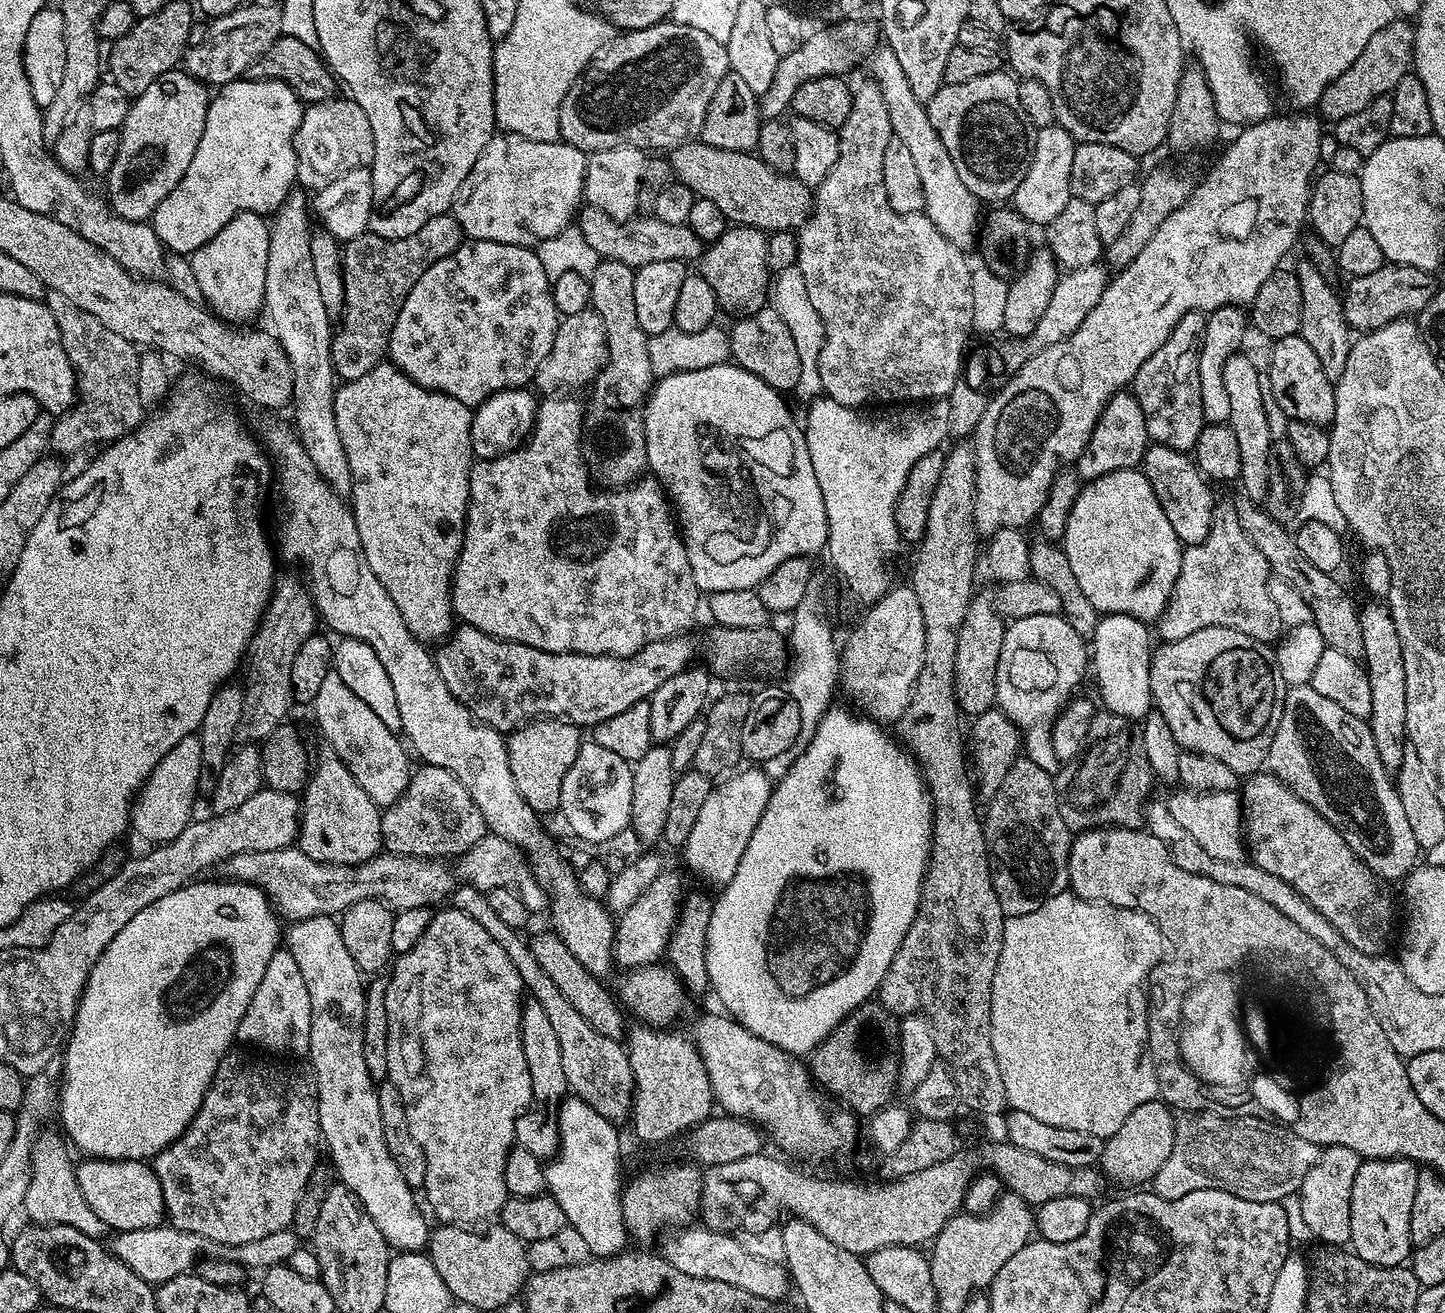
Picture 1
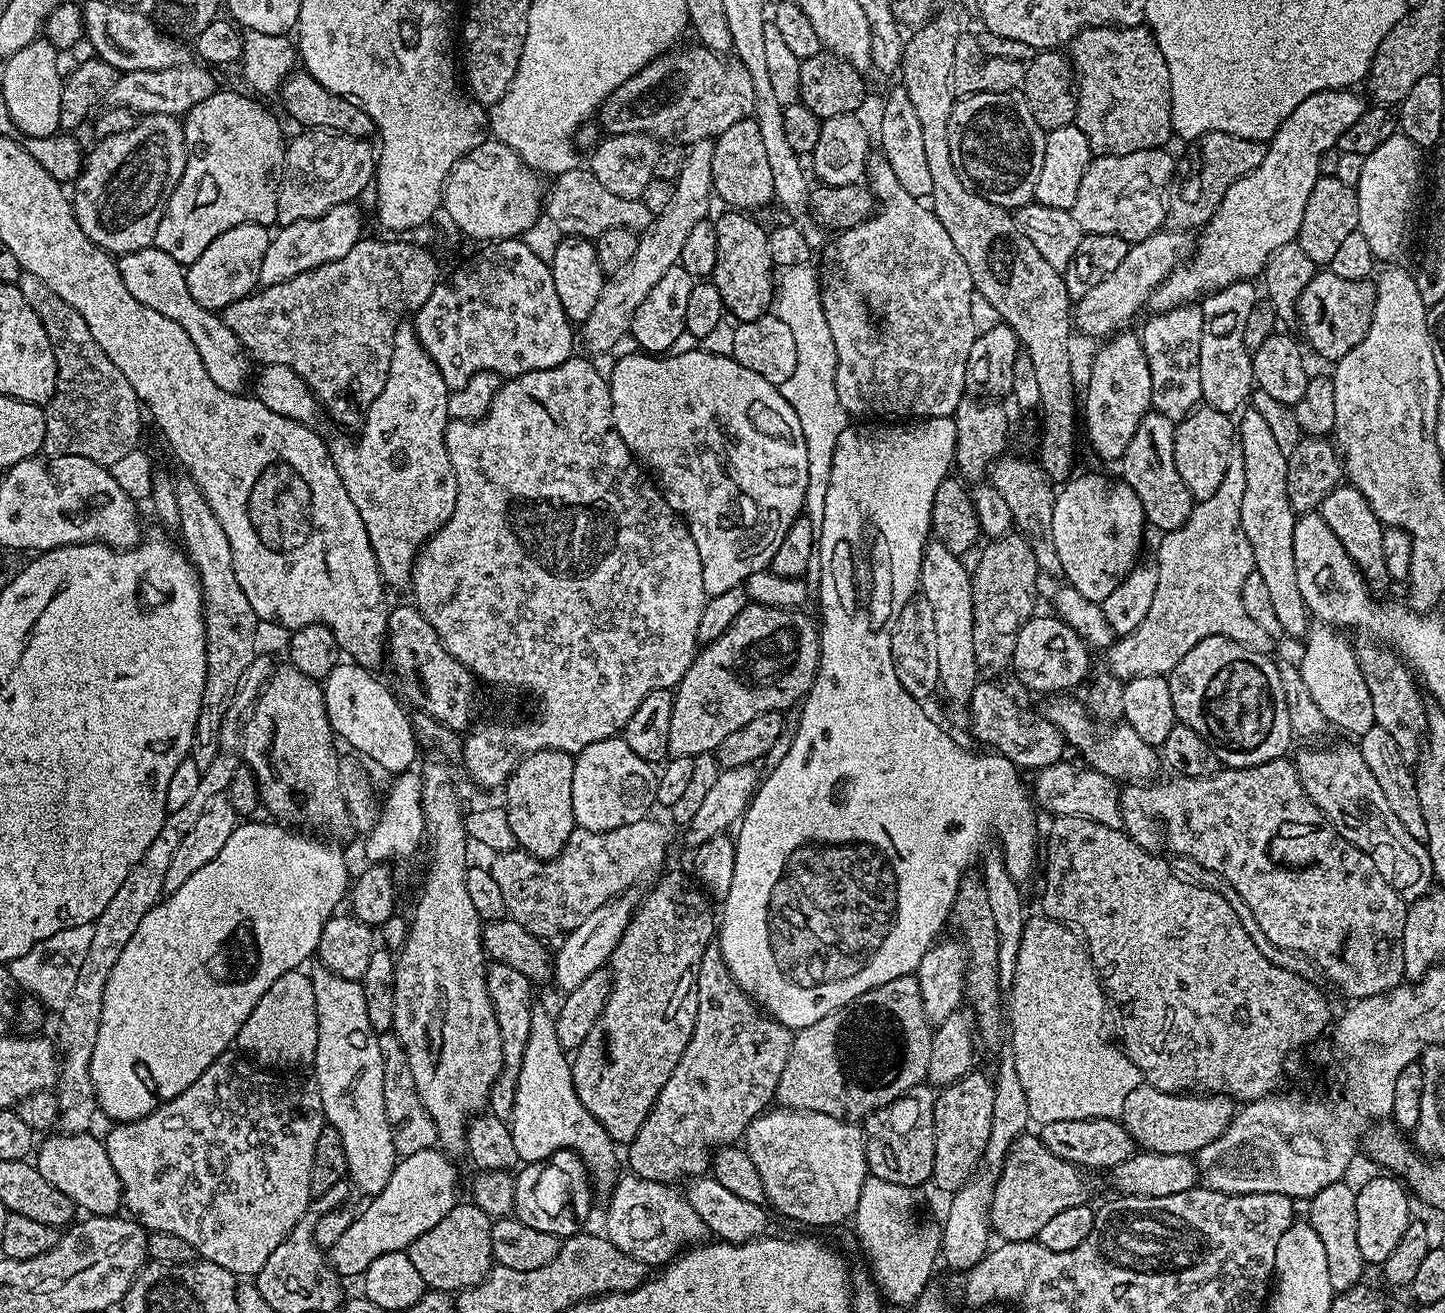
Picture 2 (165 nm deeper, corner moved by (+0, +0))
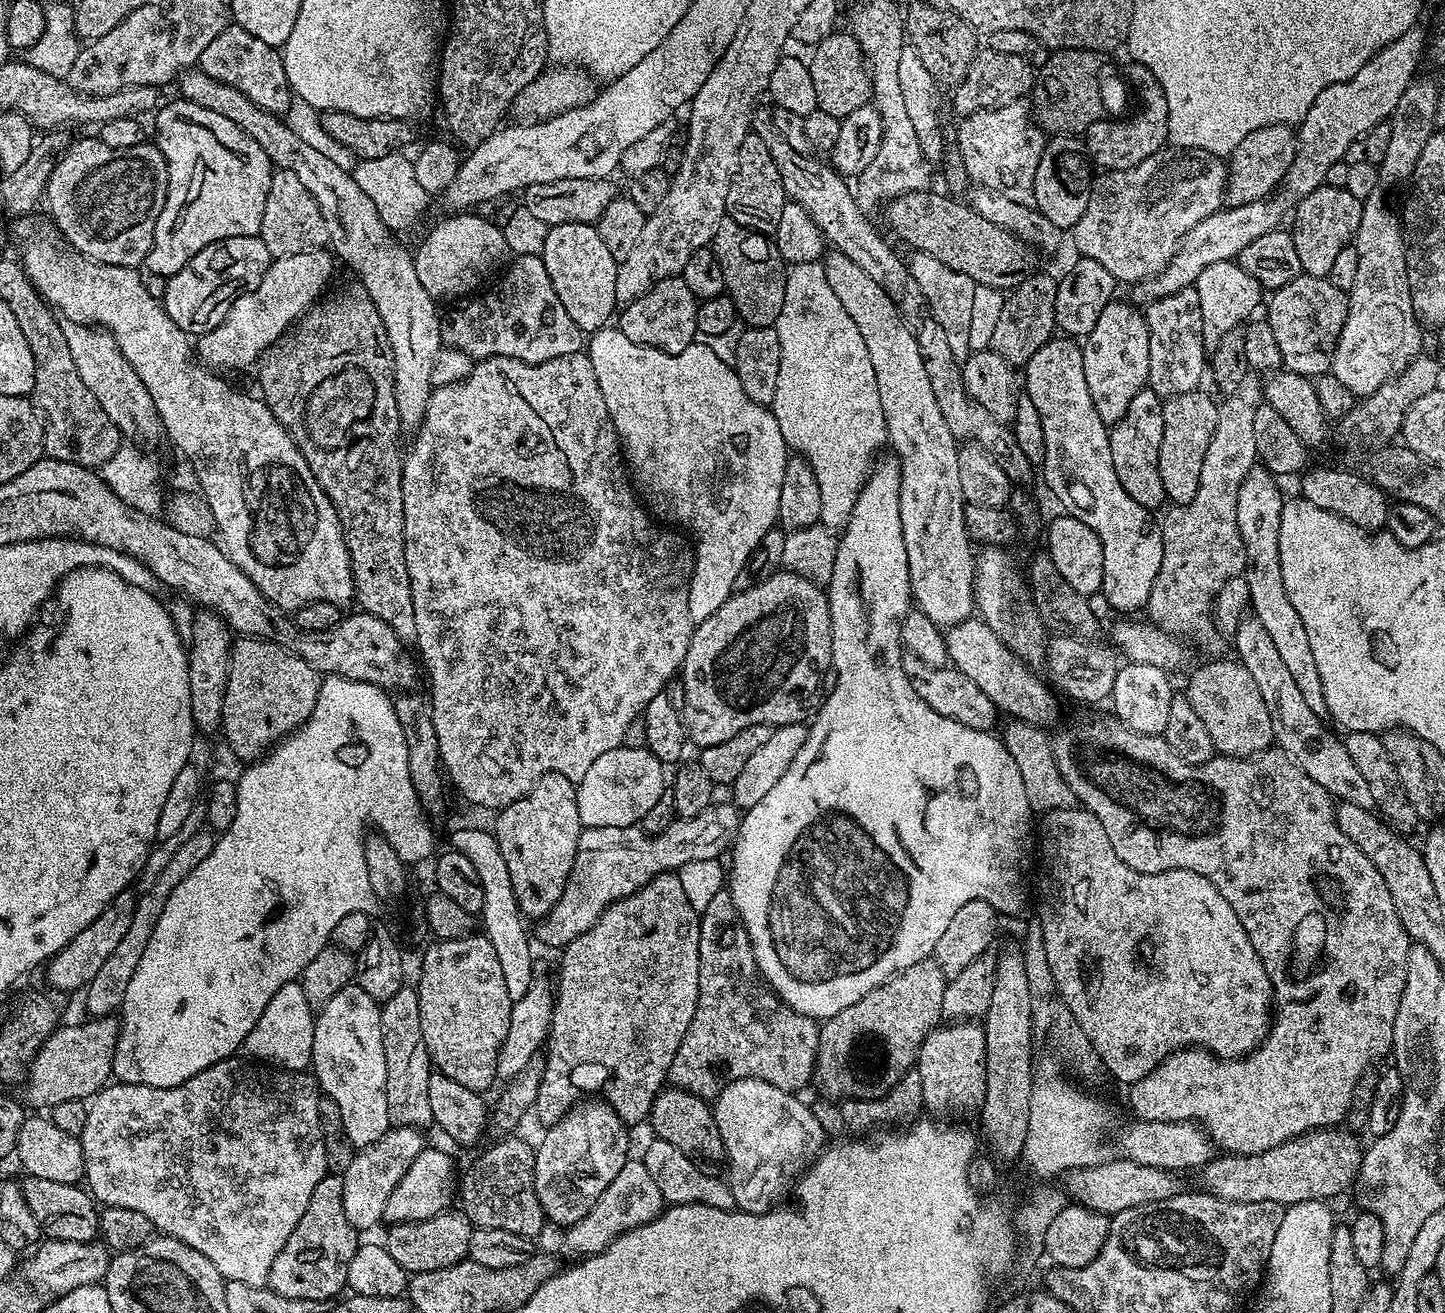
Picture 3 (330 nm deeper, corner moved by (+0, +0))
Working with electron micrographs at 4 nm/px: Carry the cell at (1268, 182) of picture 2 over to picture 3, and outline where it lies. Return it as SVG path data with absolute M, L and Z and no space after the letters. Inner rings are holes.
M1419 27L1411 28L1366 61L1354 78L1326 86L1326 90L1314 98L1310 110L1306 110L1304 119L1298 125L1296 157L1286 177L1286 184L1296 194L1319 188L1326 178L1326 170L1349 155L1348 147L1355 140L1357 143L1373 126L1383 124L1391 117L1398 106L1398 98L1402 98L1406 86L1410 86L1417 75L1420 56L1422 60L1425 55L1426 36L1420 31Z

